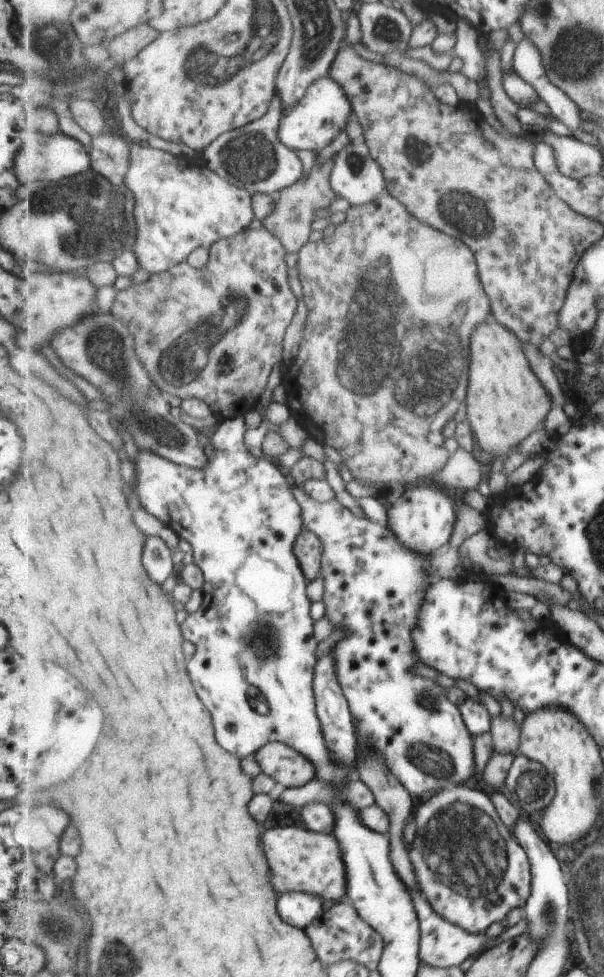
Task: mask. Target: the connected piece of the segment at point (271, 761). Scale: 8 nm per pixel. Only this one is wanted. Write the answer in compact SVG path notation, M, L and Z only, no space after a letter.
M281 741L267 743L254 755L262 772L272 776L287 789L305 786L316 777L310 759Z

